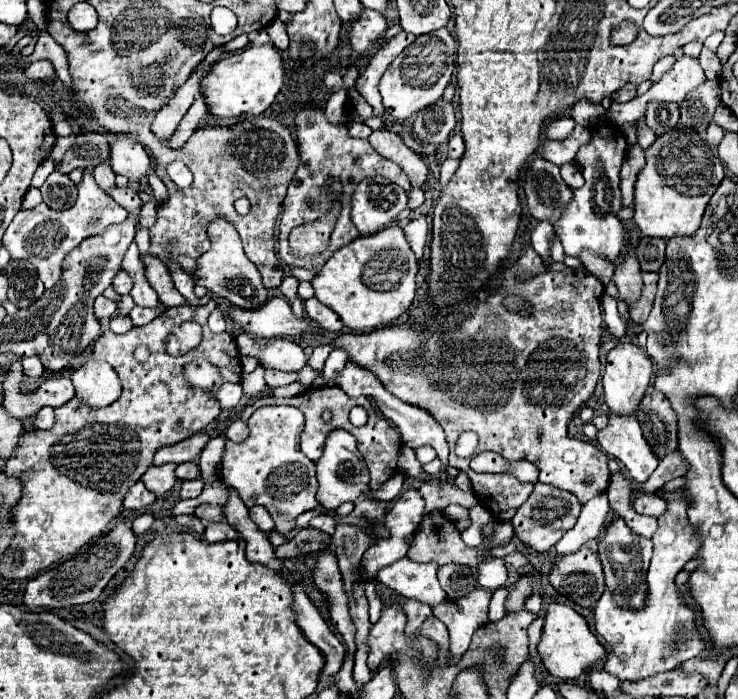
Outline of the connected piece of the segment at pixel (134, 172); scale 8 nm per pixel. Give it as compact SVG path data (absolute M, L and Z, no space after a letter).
M115 138L109 142L109 166L115 174L123 174L133 182L149 176L151 158L145 148L133 138Z

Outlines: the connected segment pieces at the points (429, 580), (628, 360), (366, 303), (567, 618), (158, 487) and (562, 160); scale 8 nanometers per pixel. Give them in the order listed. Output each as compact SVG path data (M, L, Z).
M407 556L397 560L393 566L385 566L377 572L375 580L401 592L407 598L415 598L429 606L443 602L447 594L441 590L437 582L437 564L419 564L409 560Z
M619 342L609 354L607 354L607 366L603 374L603 390L605 390L605 402L615 414L635 414L639 406L639 398L645 394L653 374L653 364L645 352L645 348L639 348L631 342Z
M387 226L339 248L311 284L315 288L315 298L325 306L331 306L347 328L367 332L389 326L411 306L417 268L417 258L409 248L401 226Z
M549 604L537 650L539 650L545 670L551 676L563 678L563 680L579 678L585 670L595 666L605 656L605 648L599 644L595 634L589 630L587 620L567 604Z
M175 464L151 466L151 468L143 474L141 482L143 482L153 494L157 494L157 496L169 492L169 490L175 486L175 482L177 482L177 478L175 478Z
M575 124L573 134L569 134L569 138L565 140L545 140L543 148L541 148L541 156L547 162L553 162L555 166L563 166L567 162L571 162L579 150L579 146L583 146L583 142L589 142L591 134L587 128L583 128L581 124Z

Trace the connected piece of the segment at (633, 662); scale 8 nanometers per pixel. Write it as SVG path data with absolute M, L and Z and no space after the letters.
M671 492L667 496L667 510L657 518L659 526L651 538L655 548L647 572L647 600L643 608L635 610L617 606L611 590L605 588L593 610L595 630L599 636L603 636L609 648L607 656L603 658L603 668L619 680L637 682L657 672L675 670L679 664L699 656L705 650L703 636L695 626L695 610L685 604L675 584L677 574L691 558L695 558L697 550L701 548L701 540L689 524L687 508L687 498L681 492Z

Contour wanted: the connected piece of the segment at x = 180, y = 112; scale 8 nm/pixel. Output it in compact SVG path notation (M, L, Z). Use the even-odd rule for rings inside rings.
M221 48L213 50L213 52L205 58L205 62L201 62L199 68L191 74L191 78L175 92L175 96L171 98L171 102L169 102L167 106L163 106L163 108L157 112L157 116L155 116L153 122L151 122L151 132L153 132L159 140L169 138L169 136L177 130L181 118L185 116L185 112L189 110L189 106L191 106L193 100L195 100L195 94L199 92L199 80L201 80L201 76L203 76L203 72L205 72L209 66L213 66L213 60L217 60L219 54L223 54Z

